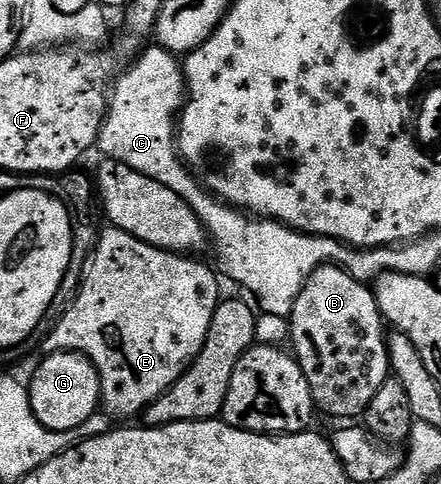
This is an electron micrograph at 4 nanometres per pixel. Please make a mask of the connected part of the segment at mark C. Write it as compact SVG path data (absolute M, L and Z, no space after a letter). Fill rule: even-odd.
M151 46L122 77L120 76L113 81L112 91L108 96L106 118L98 135L97 151L102 151L101 155L105 159L132 166L132 170L160 182L160 186L168 186L168 190L173 190L175 194L180 194L180 198L184 198L184 202L192 206L196 218L200 218L200 222L206 227L206 235L212 241L212 246L214 244L218 250L218 260L222 263L227 278L232 283L239 284L244 291L251 292L258 299L259 309L262 307L270 316L289 317L292 306L296 306L296 298L300 298L300 290L304 290L308 278L325 264L337 264L355 274L361 273L362 260L358 257L361 255L339 240L327 236L310 236L307 232L297 232L295 228L281 224L279 220L259 218L234 207L233 204L219 200L202 187L178 155L176 121L186 98L186 78L183 65L175 53Z

